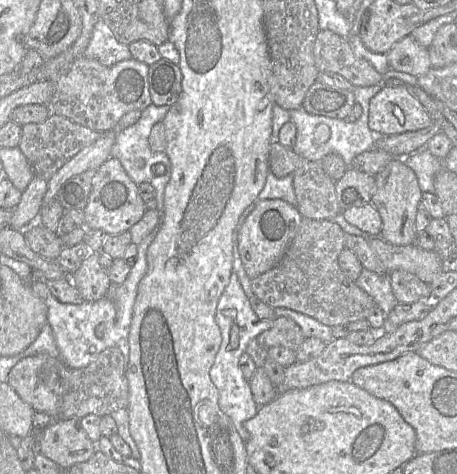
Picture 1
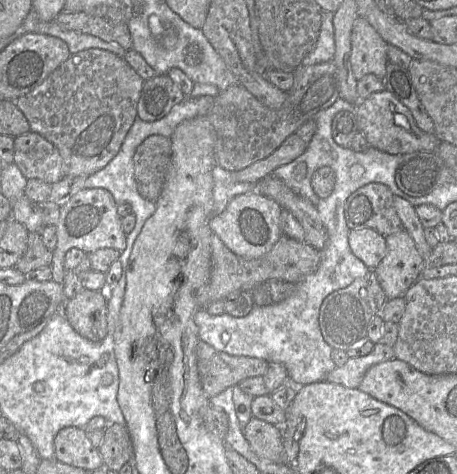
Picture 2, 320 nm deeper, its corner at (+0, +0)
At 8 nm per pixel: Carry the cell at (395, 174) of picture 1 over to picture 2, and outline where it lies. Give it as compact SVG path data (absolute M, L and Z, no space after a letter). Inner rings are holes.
M405 229L386 236L386 253L373 270L388 300L404 297L407 290L421 277L424 259L419 254L415 242Z

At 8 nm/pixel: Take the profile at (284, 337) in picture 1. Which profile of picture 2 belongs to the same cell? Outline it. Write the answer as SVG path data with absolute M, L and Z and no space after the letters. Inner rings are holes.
M198 341L197 368L205 396L209 399L248 377L262 376L268 366L264 359L233 356Z

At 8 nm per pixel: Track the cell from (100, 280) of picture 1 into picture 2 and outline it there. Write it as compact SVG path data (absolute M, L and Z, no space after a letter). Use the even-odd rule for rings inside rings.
M84 288L62 307L64 316L82 337L100 342L107 335L107 300L103 290Z

